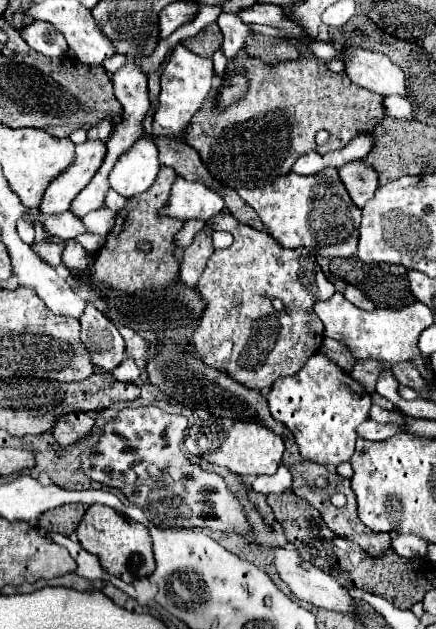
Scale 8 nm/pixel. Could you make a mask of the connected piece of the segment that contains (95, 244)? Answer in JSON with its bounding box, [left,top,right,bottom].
[71,233,104,253]

